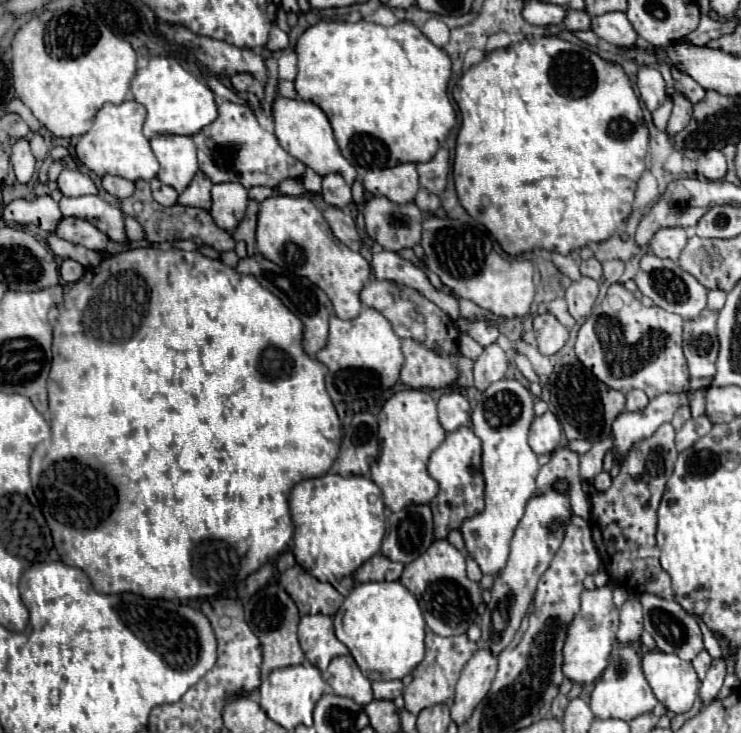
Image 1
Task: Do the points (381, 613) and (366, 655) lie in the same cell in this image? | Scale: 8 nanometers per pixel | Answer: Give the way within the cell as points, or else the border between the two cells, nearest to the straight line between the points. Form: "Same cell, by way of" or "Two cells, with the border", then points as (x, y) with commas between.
Same cell, by way of (369, 652)

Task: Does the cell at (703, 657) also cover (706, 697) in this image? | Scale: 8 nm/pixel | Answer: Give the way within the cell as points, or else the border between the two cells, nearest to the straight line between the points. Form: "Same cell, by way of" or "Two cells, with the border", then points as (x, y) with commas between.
Two cells, with the border (700, 680), (702, 680), (702, 678), (705, 678), (706, 672), (709, 670), (709, 667), (711, 666), (711, 663), (714, 660)

